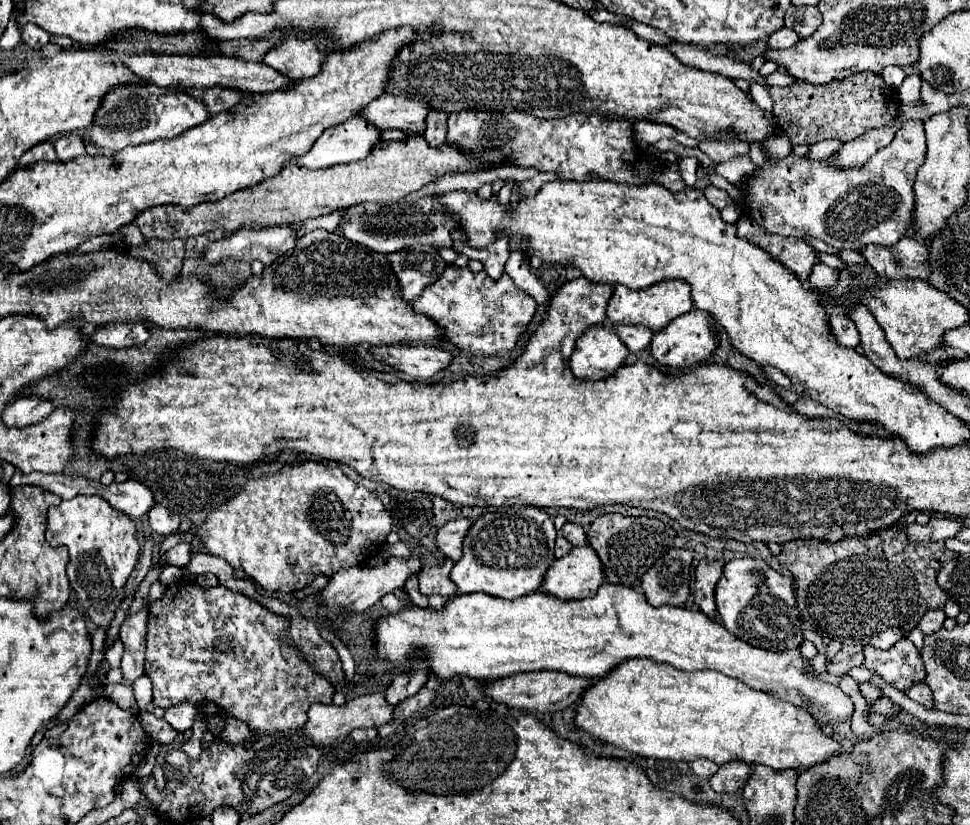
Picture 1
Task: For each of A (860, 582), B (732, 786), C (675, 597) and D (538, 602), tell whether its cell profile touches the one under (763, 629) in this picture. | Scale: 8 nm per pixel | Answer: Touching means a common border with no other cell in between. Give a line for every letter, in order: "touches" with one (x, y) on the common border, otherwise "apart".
A: touches (796, 599)
B: apart
C: apart
D: touches (749, 643)

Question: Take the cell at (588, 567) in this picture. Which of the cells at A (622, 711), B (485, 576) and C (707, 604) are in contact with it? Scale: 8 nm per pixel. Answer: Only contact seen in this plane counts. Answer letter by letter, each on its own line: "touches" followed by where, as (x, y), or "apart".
A: apart
B: touches (544, 574)
C: apart

